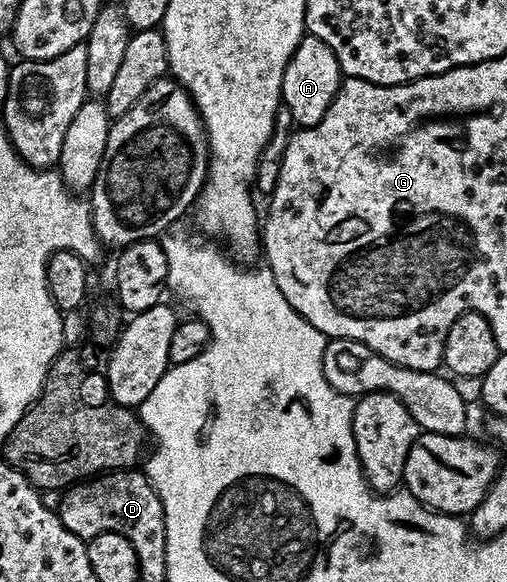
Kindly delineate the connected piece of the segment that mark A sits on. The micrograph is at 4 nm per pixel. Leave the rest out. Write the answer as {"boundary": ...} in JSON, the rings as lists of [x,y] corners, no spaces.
{"boundary":[[[305,34],[299,45],[294,49],[290,61],[284,70],[280,97],[283,106],[288,107],[297,128],[313,127],[326,117],[326,109],[335,101],[340,91],[342,72],[330,45],[326,41],[318,41],[318,37]]]}

